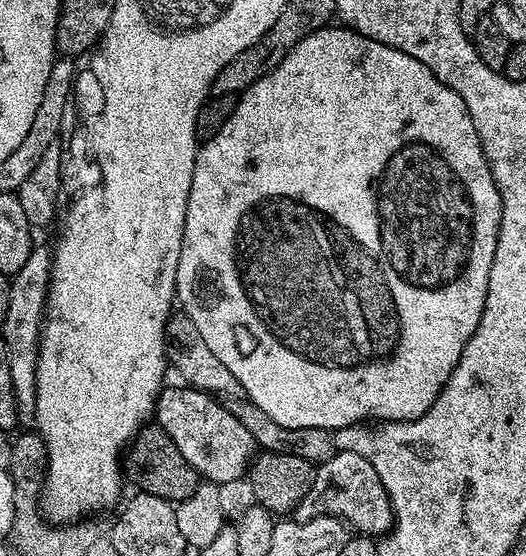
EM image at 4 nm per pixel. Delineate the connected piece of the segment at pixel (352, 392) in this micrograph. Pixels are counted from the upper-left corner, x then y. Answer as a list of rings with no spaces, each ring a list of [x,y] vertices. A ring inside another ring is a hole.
[[[327,26],[318,32],[308,34],[299,40],[297,46],[280,62],[278,68],[272,69],[265,80],[252,82],[246,91],[237,97],[232,114],[224,126],[206,143],[198,149],[198,157],[192,170],[192,190],[188,190],[188,210],[184,214],[184,238],[180,246],[180,262],[176,266],[176,293],[177,303],[182,304],[181,311],[200,330],[200,338],[208,342],[208,350],[232,370],[236,382],[240,382],[245,399],[250,403],[260,406],[268,418],[280,422],[285,428],[324,428],[333,430],[352,426],[366,421],[385,422],[388,420],[415,420],[425,414],[436,402],[440,390],[448,382],[448,378],[460,362],[464,354],[464,348],[480,318],[484,314],[484,302],[488,294],[488,274],[492,270],[492,258],[496,254],[496,238],[500,234],[500,214],[502,213],[502,199],[500,190],[492,178],[490,163],[486,161],[486,155],[482,149],[480,138],[476,134],[476,126],[472,126],[472,114],[468,114],[468,106],[464,106],[464,98],[456,94],[446,84],[442,84],[438,78],[426,66],[424,62],[416,62],[412,54],[404,54],[399,48],[393,48],[387,44],[377,44],[371,36],[362,36],[349,26]]]

